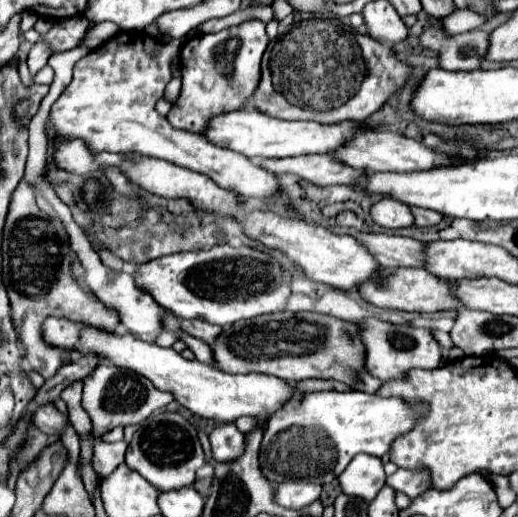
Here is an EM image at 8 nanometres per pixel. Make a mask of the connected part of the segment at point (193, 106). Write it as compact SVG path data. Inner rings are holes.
M247 19L239 27L223 29L219 33L199 35L195 41L185 45L181 51L183 85L181 85L179 99L175 101L171 111L167 113L169 123L175 129L203 133L209 117L241 109L249 101L249 97L253 95L253 91L259 83L259 69L261 69L259 65L261 65L261 57L267 49L267 43L269 43L269 37L265 33L265 23L261 19ZM231 37L237 37L233 57L227 55L223 59L217 59L215 49L219 45L223 45L225 41L229 41ZM187 47L191 47L193 53L189 53Z

